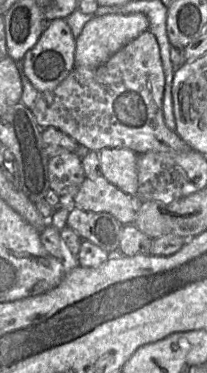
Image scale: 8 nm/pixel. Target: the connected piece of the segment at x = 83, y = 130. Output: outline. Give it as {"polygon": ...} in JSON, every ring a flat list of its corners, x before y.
{"polygon":[[144,31,96,68,74,68,52,91,38,92,31,110,42,128,54,127,73,138,82,151,127,148,137,154,147,152,184,153,191,147,170,130,163,118,162,99,165,77,159,45,154,34]]}

